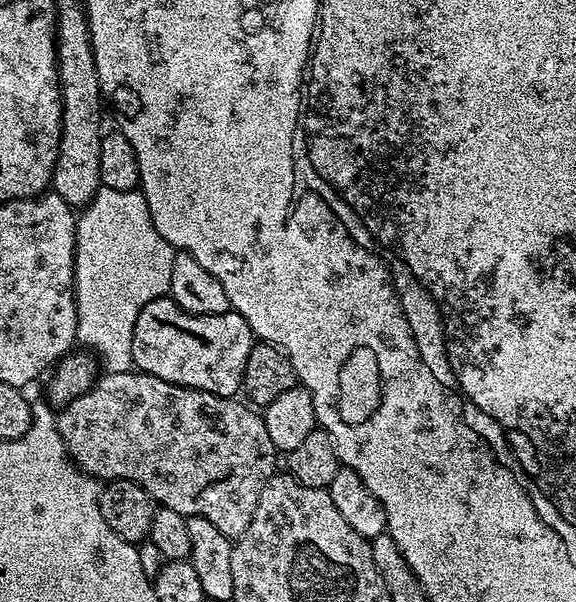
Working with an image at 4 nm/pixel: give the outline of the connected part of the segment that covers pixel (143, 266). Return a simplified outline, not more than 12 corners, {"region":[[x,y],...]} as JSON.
{"region":[[139,189],[76,220],[76,343],[133,370],[176,251]]}

